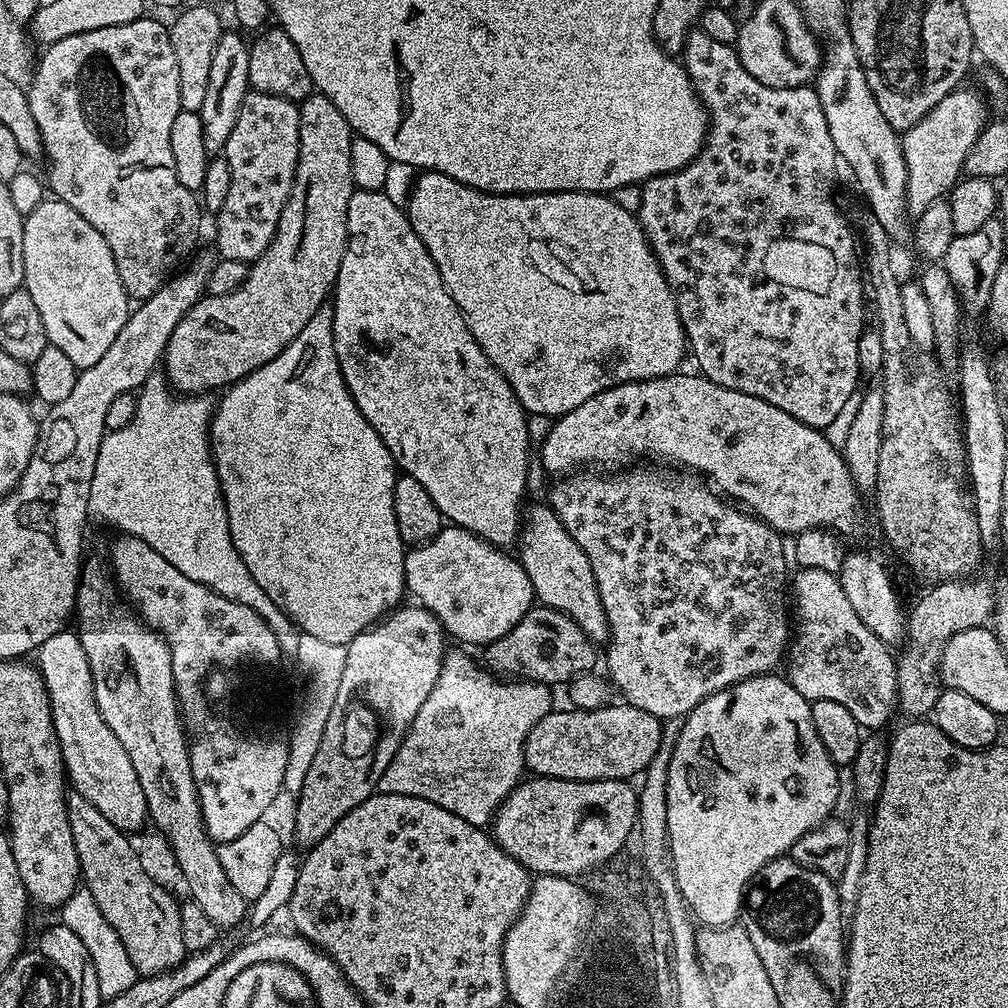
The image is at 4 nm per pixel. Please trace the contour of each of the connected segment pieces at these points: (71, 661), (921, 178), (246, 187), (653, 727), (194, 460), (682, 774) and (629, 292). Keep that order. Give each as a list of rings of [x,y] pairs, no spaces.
[[[65,630],[46,638],[42,646],[34,653],[35,667],[39,668],[44,685],[50,698],[50,710],[54,718],[54,730],[62,750],[64,770],[69,785],[90,806],[95,806],[100,813],[114,826],[118,826],[125,834],[132,834],[135,828],[140,828],[148,820],[148,807],[146,806],[146,794],[142,794],[142,786],[138,782],[138,774],[134,774],[134,762],[130,762],[130,754],[122,747],[122,742],[114,735],[114,730],[106,726],[106,718],[98,710],[98,702],[94,698],[94,682],[90,674],[90,662],[86,658],[86,650],[82,650],[82,642],[79,635],[72,630]]]
[[[961,86],[946,94],[946,98],[942,98],[942,102],[938,102],[938,106],[934,106],[934,110],[930,110],[930,114],[922,118],[922,122],[903,133],[902,143],[908,174],[906,202],[913,217],[920,216],[922,210],[930,206],[930,202],[945,199],[956,181],[961,179],[966,154],[984,131],[989,119],[988,112],[984,109],[985,97],[981,96],[971,92],[967,86]]]
[[[248,91],[242,102],[242,110],[238,110],[238,122],[234,122],[234,130],[230,138],[226,138],[222,153],[230,166],[230,190],[226,193],[226,202],[222,202],[222,210],[215,213],[214,220],[217,248],[215,251],[223,259],[255,262],[266,250],[266,246],[270,246],[278,230],[282,210],[292,193],[299,153],[300,110],[297,101],[287,100],[285,96]]]
[[[627,702],[609,703],[591,710],[553,710],[530,730],[524,743],[524,766],[529,773],[563,780],[628,780],[639,777],[658,754],[662,742],[662,722],[646,710],[638,710]]]
[[[153,374],[143,388],[139,389],[134,418],[130,422],[130,426],[122,426],[122,430],[114,430],[113,432],[105,431],[102,442],[98,446],[98,462],[94,466],[94,478],[90,482],[88,515],[93,521],[101,520],[102,523],[109,524],[112,528],[120,528],[116,530],[119,530],[123,535],[133,536],[142,542],[146,542],[146,546],[154,546],[154,550],[158,550],[158,554],[162,554],[162,558],[166,558],[166,562],[170,562],[170,566],[182,570],[182,574],[186,574],[186,578],[190,578],[194,582],[202,582],[202,586],[212,588],[216,592],[222,593],[226,598],[247,604],[250,600],[250,597],[248,597],[250,577],[246,570],[246,562],[242,562],[242,558],[230,538],[230,526],[226,518],[224,495],[220,489],[216,464],[212,460],[210,425],[214,404],[213,401],[210,402],[208,399],[209,397],[204,394],[174,394],[173,389],[163,375]]]
[[[765,674],[749,680],[738,682],[732,688],[722,690],[710,698],[706,698],[697,708],[684,718],[681,736],[673,748],[670,760],[668,785],[666,786],[666,818],[668,819],[668,848],[672,851],[672,869],[678,882],[678,890],[688,903],[688,910],[701,925],[710,928],[723,928],[737,923],[742,912],[746,889],[771,860],[791,853],[792,847],[810,830],[833,815],[836,803],[840,800],[841,769],[826,754],[826,746],[822,746],[822,738],[818,738],[818,730],[814,730],[812,705],[794,690],[794,686],[783,675]]]
[[[424,170],[417,175],[412,186],[406,211],[408,221],[414,226],[414,234],[418,234],[426,246],[434,266],[438,266],[442,282],[468,321],[468,329],[474,334],[478,346],[482,346],[486,358],[490,358],[490,362],[506,378],[525,413],[559,418],[574,410],[574,406],[582,406],[586,398],[602,394],[602,390],[635,380],[671,376],[679,369],[676,367],[683,362],[684,356],[686,360],[684,323],[680,321],[676,299],[666,282],[662,266],[648,244],[637,213],[622,210],[611,195],[598,192],[497,194],[471,188],[441,172]]]

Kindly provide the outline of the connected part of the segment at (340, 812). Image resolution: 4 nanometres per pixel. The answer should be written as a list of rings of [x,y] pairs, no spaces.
[[[419,606],[404,607],[393,608],[379,623],[355,636],[346,646],[346,664],[337,698],[320,735],[318,754],[314,754],[314,762],[310,762],[310,770],[306,770],[306,782],[302,782],[302,790],[298,793],[296,840],[301,849],[307,850],[326,838],[326,834],[330,834],[330,830],[334,830],[336,823],[350,814],[354,806],[374,795],[382,774],[396,756],[414,718],[422,710],[430,690],[434,690],[434,682],[438,682],[446,655],[444,628],[430,610]]]

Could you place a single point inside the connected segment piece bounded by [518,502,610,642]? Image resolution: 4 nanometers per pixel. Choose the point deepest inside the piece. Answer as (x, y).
(560, 574)

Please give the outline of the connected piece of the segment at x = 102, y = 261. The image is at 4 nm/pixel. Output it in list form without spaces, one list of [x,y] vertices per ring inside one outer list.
[[[45,198],[29,216],[24,219],[22,234],[22,258],[24,259],[24,286],[34,298],[34,306],[38,306],[38,314],[42,317],[42,326],[46,326],[48,343],[58,346],[74,362],[77,370],[94,366],[106,350],[110,350],[110,342],[118,338],[118,330],[128,320],[130,297],[122,286],[122,278],[118,278],[118,266],[114,266],[114,254],[110,254],[110,246],[106,246],[106,238],[78,214],[66,202],[55,198]]]

